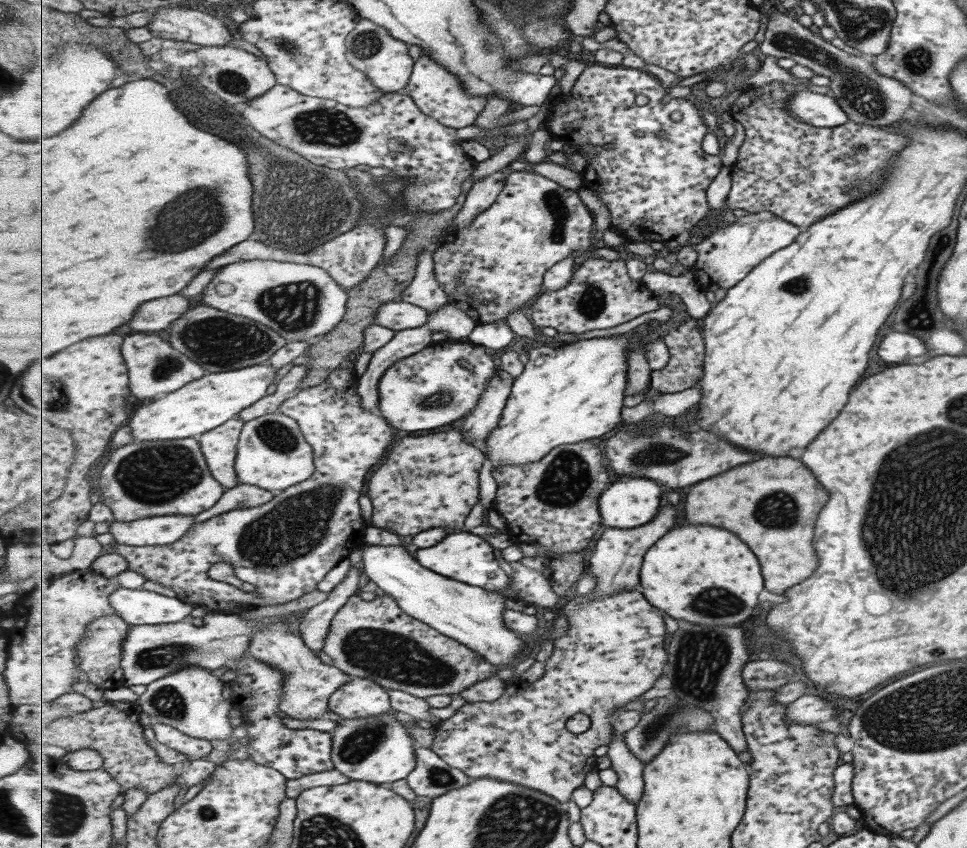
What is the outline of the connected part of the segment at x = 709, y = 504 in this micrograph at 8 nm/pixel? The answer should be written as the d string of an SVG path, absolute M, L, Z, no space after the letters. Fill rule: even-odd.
M763 458L719 474L697 484L687 494L685 516L689 524L709 524L735 532L747 540L763 564L767 590L785 594L817 568L813 544L813 524L819 508L827 500L827 490L818 479L795 458ZM787 492L787 494L779 494ZM709 512L709 514L707 514ZM771 526L773 530L769 530Z

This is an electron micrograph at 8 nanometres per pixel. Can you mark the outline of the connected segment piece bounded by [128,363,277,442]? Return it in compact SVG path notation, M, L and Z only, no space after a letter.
M268 363L227 372L207 373L163 397L146 402L132 411L128 422L133 432L133 441L177 440L199 438L228 420L239 416L243 410L265 397L265 390L273 384L277 368Z

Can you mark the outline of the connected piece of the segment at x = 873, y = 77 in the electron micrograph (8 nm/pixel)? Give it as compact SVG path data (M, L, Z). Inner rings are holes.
M777 7L768 11L769 19L766 26L765 39L759 44L760 52L776 58L791 58L797 61L797 64L811 69L814 74L827 76L830 80L828 94L835 99L837 106L847 116L847 121L887 128L897 124L901 120L903 113L911 112L909 107L911 90L905 84L901 84L899 80L893 80L889 76L877 74L873 70L869 58L863 55L853 56L853 54L843 52L841 48L831 45L829 41L825 41L818 34L809 31L807 27L803 27L795 17L791 18L790 15L788 16L787 13L784 13L784 9Z

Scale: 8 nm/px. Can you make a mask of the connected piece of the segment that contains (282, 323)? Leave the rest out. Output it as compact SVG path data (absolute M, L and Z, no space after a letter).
M247 260L221 268L205 288L203 304L266 324L288 342L295 342L335 330L349 306L348 293L324 268L278 260Z

